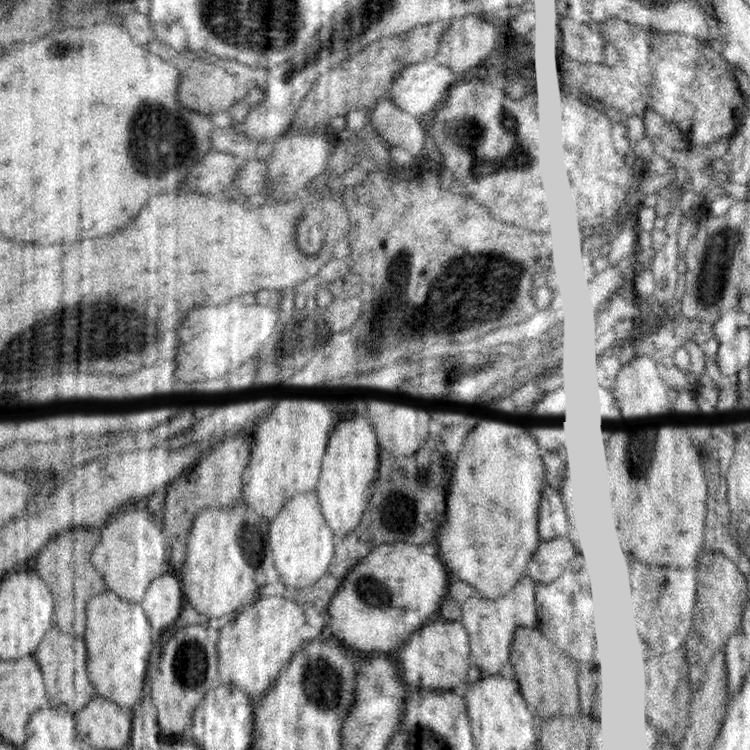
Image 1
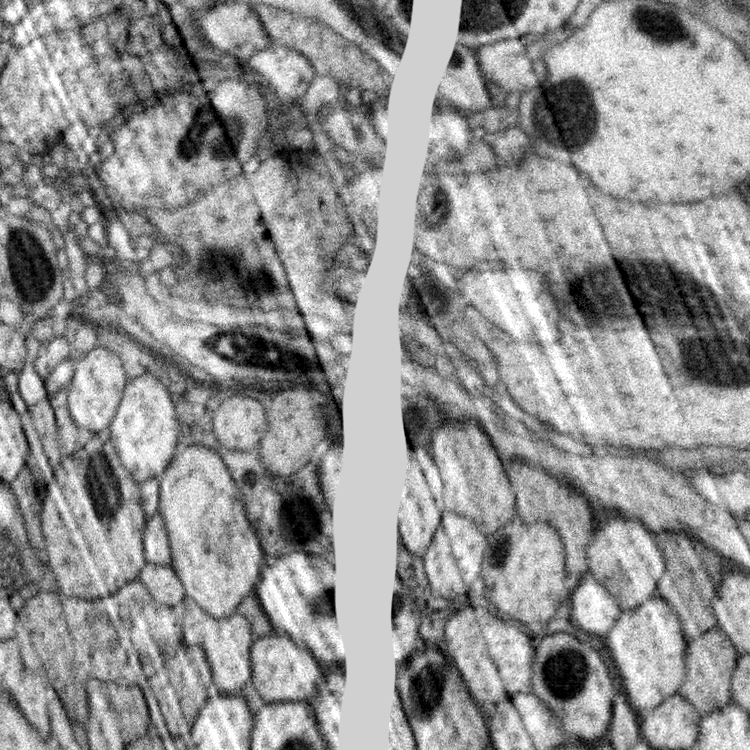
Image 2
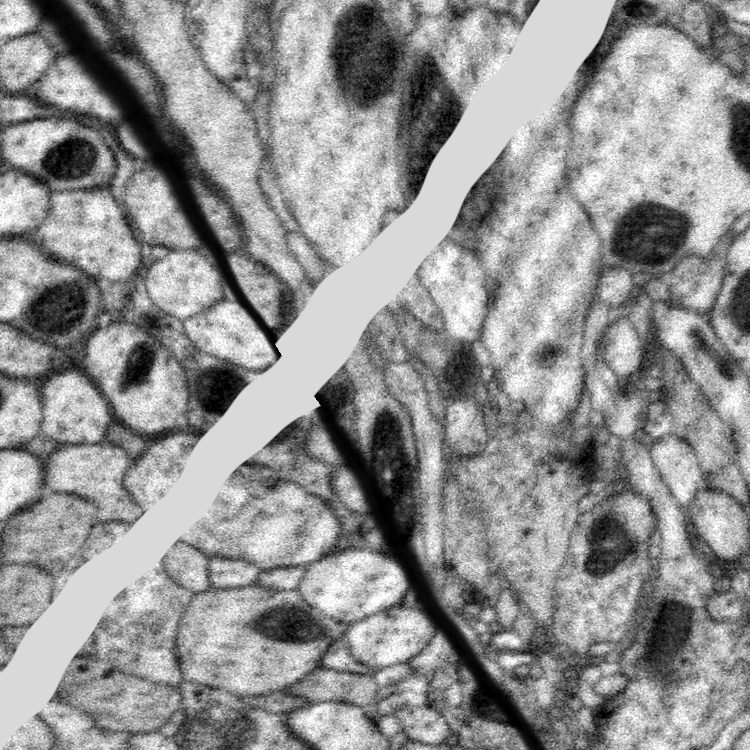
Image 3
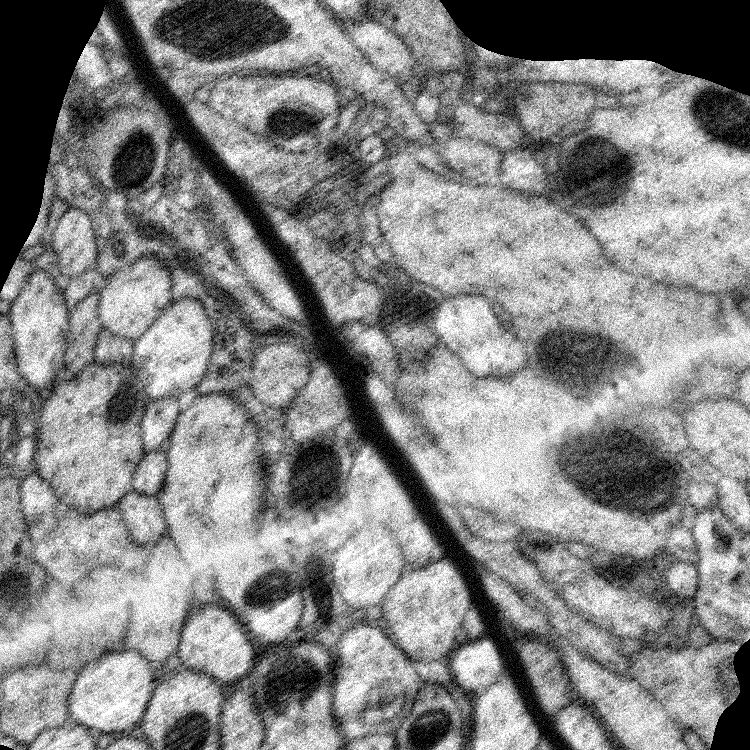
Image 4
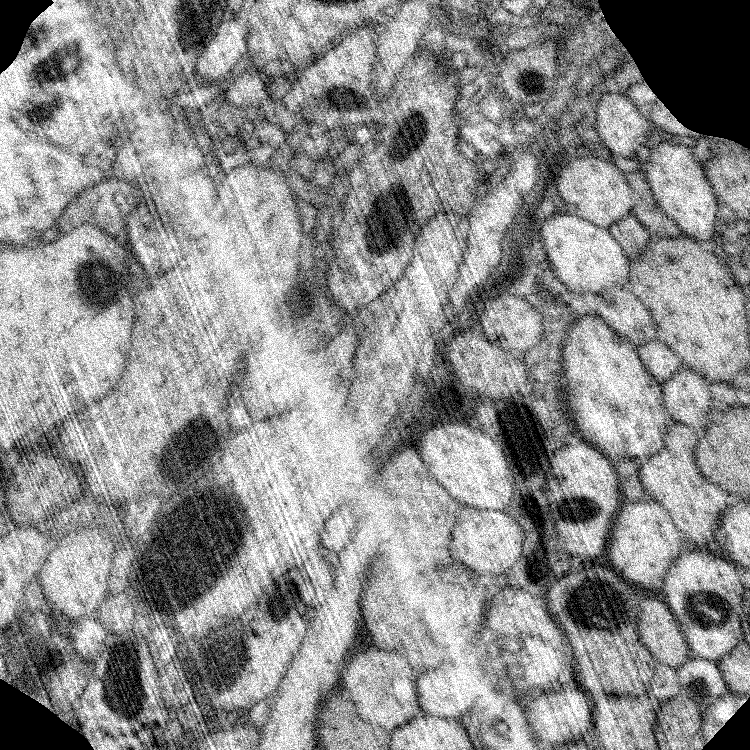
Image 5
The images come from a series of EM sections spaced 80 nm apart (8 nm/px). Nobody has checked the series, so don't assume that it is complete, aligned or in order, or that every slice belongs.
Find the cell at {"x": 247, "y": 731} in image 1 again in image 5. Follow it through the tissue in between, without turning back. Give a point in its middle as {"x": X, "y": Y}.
{"x": 563, "y": 716}

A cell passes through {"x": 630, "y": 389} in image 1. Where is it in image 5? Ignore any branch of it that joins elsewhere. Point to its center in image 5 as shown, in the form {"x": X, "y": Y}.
{"x": 595, "y": 189}

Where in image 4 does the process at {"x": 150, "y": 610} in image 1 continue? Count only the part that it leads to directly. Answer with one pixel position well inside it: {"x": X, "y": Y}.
{"x": 475, "y": 665}

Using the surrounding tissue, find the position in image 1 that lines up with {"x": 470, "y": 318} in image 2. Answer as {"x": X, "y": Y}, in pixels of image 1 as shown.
{"x": 278, "y": 348}

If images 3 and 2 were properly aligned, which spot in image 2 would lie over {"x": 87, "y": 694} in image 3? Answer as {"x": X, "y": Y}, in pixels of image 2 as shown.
{"x": 54, "y": 690}

